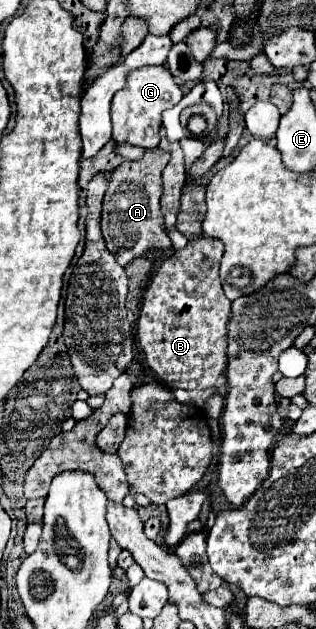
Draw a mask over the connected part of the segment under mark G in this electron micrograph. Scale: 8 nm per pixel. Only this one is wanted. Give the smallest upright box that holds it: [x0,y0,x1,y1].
[111,67,183,149]

